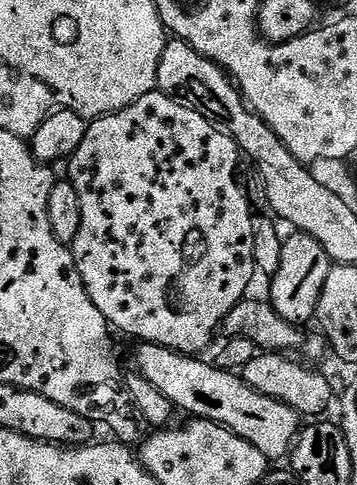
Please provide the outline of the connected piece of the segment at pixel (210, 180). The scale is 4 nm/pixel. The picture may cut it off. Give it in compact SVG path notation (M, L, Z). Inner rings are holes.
M158 90L145 94L145 98L137 98L137 102L125 106L120 112L100 116L98 120L88 123L81 146L77 146L75 153L66 161L65 176L81 198L81 230L77 230L73 245L75 261L85 282L85 290L89 298L93 298L93 306L97 306L97 310L101 310L101 314L107 317L108 324L118 331L120 328L127 336L136 336L136 341L160 344L163 348L171 348L180 354L199 354L202 353L199 352L202 348L210 346L215 332L217 336L222 329L223 319L229 314L229 310L233 310L237 302L245 299L251 279L257 276L253 258L253 234L257 220L251 217L251 204L247 201L242 186L235 181L239 160L241 161L241 153L233 137L201 118L197 110L183 101L169 98Z

